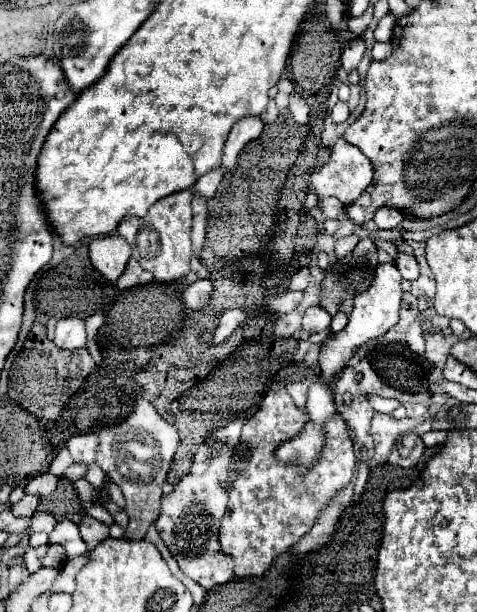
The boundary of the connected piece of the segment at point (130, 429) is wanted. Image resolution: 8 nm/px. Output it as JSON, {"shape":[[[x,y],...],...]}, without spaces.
{"shape":[[[142,396],[136,398],[134,410],[126,420],[122,420],[116,426],[106,426],[100,430],[96,464],[104,470],[110,482],[114,482],[126,496],[126,514],[130,516],[130,524],[126,528],[128,540],[144,538],[148,526],[156,522],[156,518],[160,516],[162,484],[166,482],[178,442],[178,430],[172,424],[168,424],[156,412],[156,408]]]}

